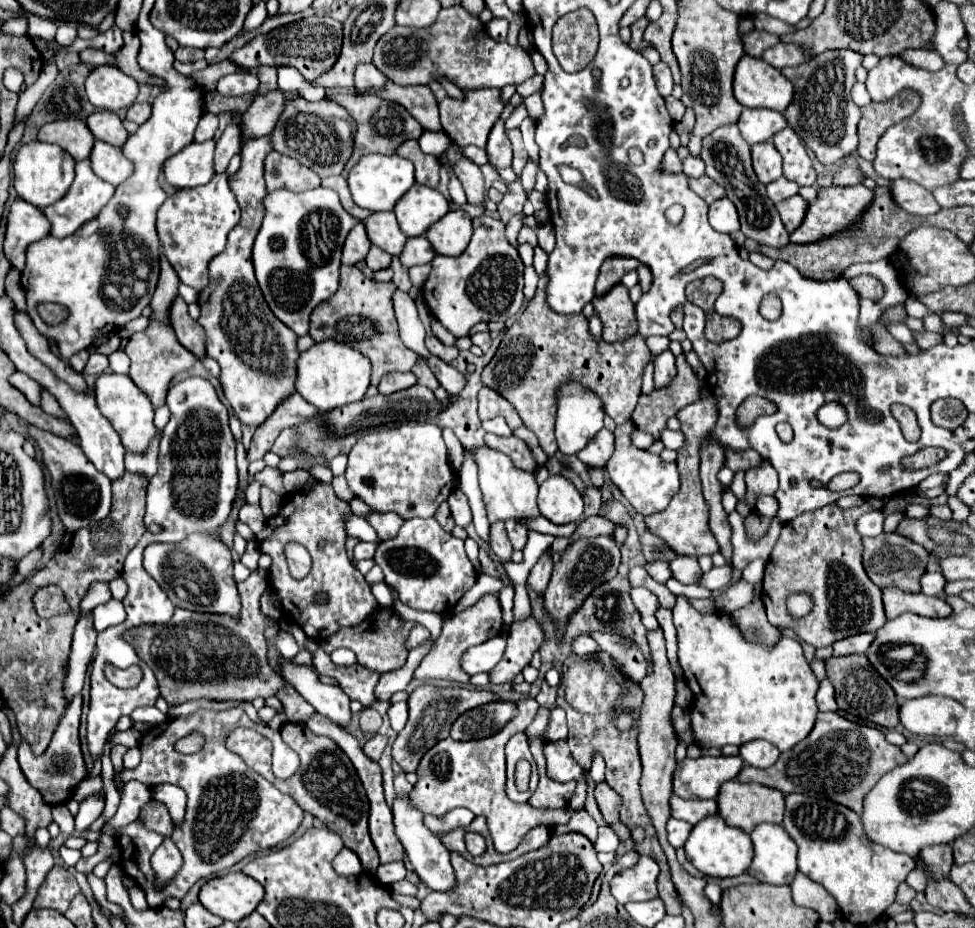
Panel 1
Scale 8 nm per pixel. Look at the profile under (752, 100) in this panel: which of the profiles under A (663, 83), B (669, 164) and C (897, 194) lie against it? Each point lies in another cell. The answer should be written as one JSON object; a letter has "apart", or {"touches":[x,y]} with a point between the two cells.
{"A":"apart","B":"apart","C":"apart"}

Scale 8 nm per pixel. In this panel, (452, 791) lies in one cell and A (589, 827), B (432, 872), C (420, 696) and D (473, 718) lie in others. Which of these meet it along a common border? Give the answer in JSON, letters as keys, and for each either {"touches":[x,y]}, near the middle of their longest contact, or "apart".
{"A":{"touches":[566,822]},"B":{"touches":[415,805]},"C":{"touches":[428,750]},"D":{"touches":[489,735]}}

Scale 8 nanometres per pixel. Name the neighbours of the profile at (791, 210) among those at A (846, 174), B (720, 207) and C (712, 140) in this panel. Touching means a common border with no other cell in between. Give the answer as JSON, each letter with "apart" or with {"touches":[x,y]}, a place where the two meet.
{"A":"apart","B":"apart","C":{"touches":[780,219]}}

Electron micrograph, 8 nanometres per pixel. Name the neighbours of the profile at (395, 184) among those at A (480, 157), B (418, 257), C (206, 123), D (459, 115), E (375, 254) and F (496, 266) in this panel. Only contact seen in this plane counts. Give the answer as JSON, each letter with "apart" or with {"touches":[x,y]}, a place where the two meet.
{"A":"apart","B":"apart","C":"apart","D":"apart","E":"apart","F":"apart"}

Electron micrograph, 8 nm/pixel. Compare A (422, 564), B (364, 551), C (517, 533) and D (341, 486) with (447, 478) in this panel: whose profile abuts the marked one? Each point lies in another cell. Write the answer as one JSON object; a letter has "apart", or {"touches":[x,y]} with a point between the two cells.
{"A":{"touches":[418,517]},"B":"apart","C":"apart","D":{"touches":[348,485]}}

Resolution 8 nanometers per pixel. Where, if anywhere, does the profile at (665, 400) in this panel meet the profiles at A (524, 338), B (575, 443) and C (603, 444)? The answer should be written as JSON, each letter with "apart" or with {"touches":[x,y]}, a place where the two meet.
{"A":{"touches":[636,406]},"B":"apart","C":"apart"}

